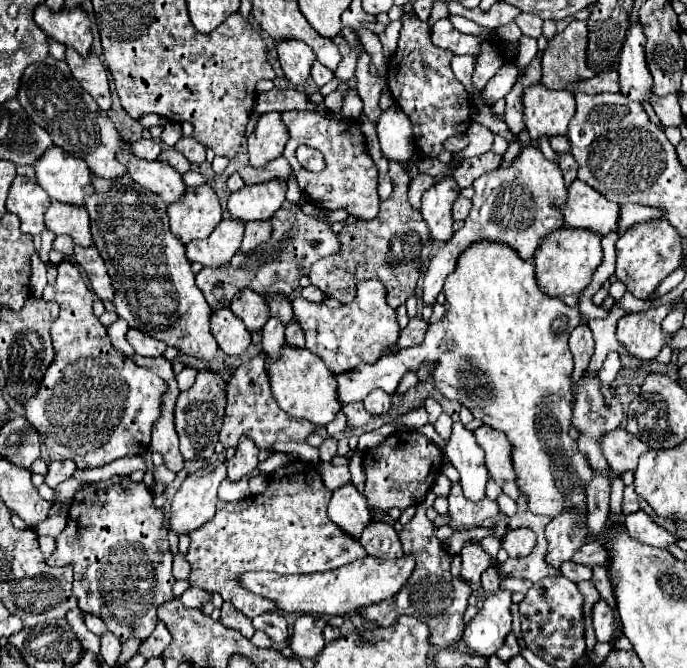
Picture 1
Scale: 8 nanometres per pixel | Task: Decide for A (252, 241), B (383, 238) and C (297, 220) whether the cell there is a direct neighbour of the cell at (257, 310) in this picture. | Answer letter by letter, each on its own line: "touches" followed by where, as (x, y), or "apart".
A: apart
B: apart
C: touches (252, 291)

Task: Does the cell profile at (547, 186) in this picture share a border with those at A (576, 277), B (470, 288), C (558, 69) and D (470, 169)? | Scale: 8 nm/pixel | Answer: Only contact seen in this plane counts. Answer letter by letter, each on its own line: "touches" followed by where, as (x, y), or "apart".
A: touches (542, 238)
B: touches (475, 242)
C: apart
D: touches (485, 173)

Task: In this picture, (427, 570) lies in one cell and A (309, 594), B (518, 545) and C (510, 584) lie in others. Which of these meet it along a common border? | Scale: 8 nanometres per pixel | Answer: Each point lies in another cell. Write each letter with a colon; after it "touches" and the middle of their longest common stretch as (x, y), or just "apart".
A: touches (400, 588)
B: apart
C: apart

